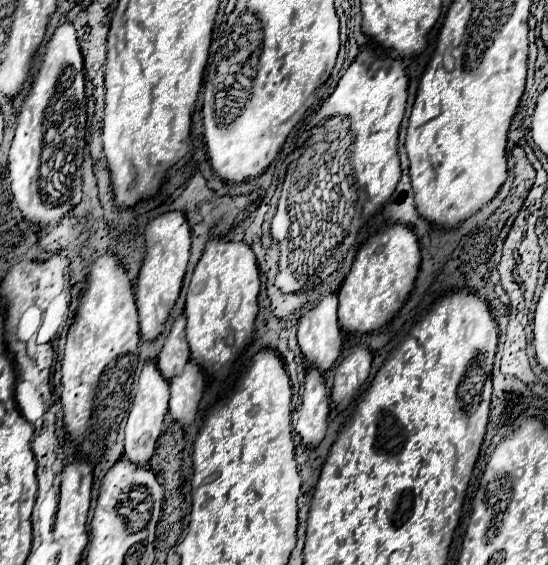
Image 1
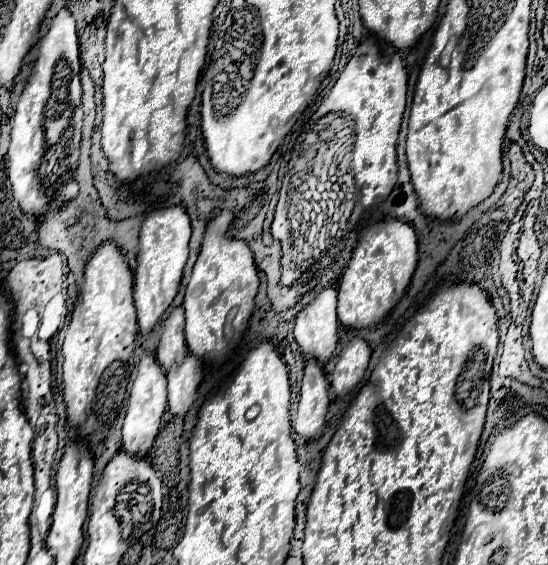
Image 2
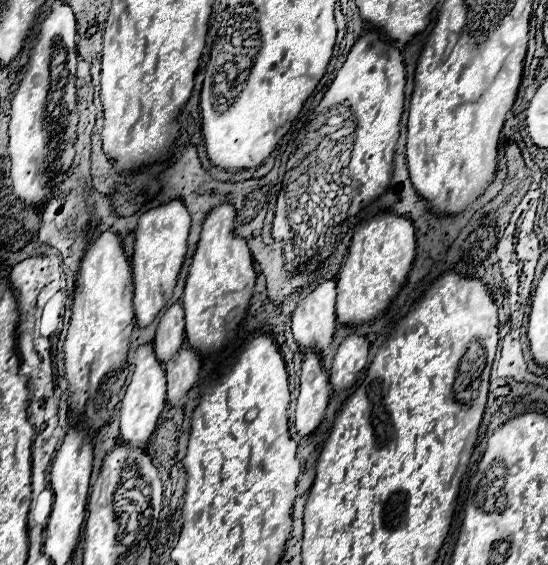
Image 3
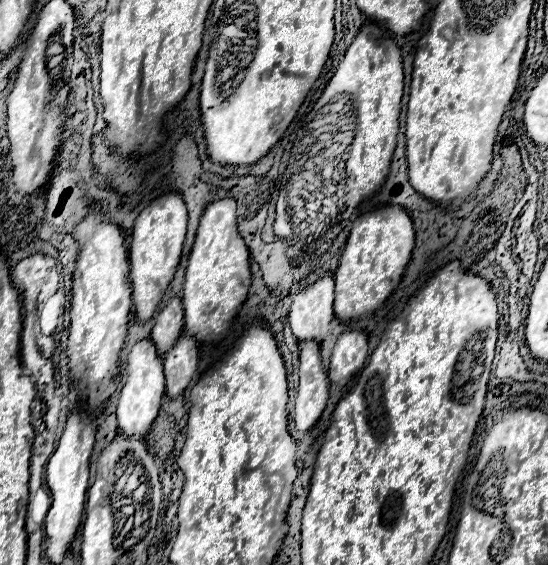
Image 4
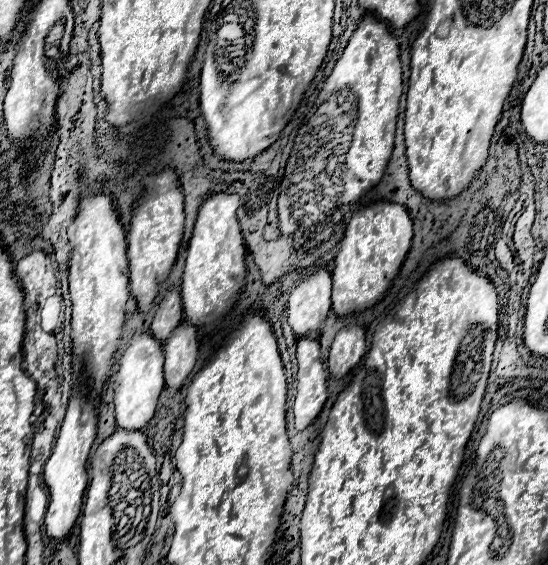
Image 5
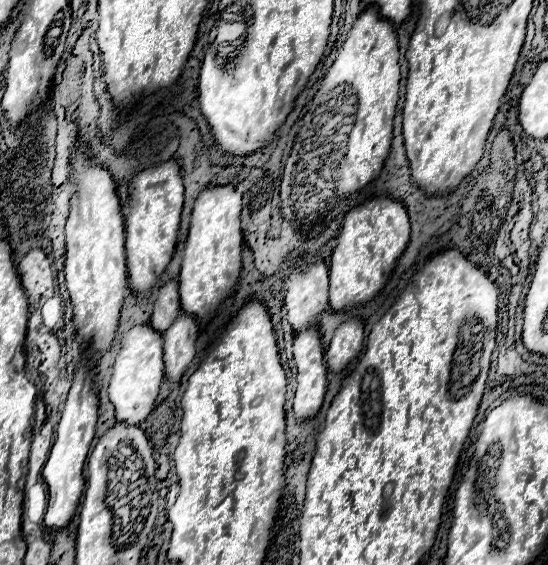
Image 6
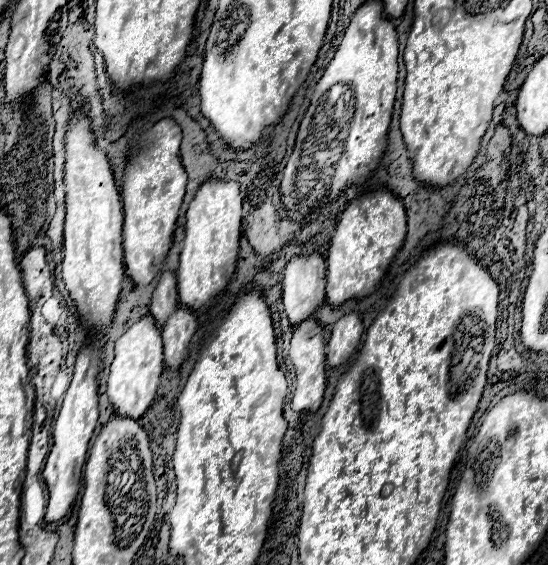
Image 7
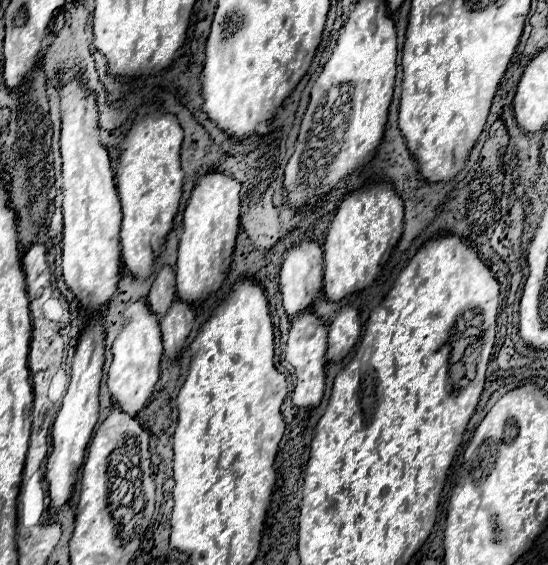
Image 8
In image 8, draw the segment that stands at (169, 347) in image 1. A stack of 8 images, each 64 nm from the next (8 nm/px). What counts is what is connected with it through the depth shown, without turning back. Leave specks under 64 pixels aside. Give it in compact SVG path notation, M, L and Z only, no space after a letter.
M164 264L152 282L152 288L148 294L148 306L150 310L154 310L158 318L162 318L162 314L166 314L174 298L176 298L176 276L174 276L174 270Z

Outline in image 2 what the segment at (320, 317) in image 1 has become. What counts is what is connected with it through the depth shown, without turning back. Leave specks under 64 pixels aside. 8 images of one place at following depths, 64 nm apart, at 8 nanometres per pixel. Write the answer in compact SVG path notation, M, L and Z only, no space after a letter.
M324 288L310 304L296 314L294 338L306 358L318 358L324 366L338 342L338 320L336 320L336 288Z

